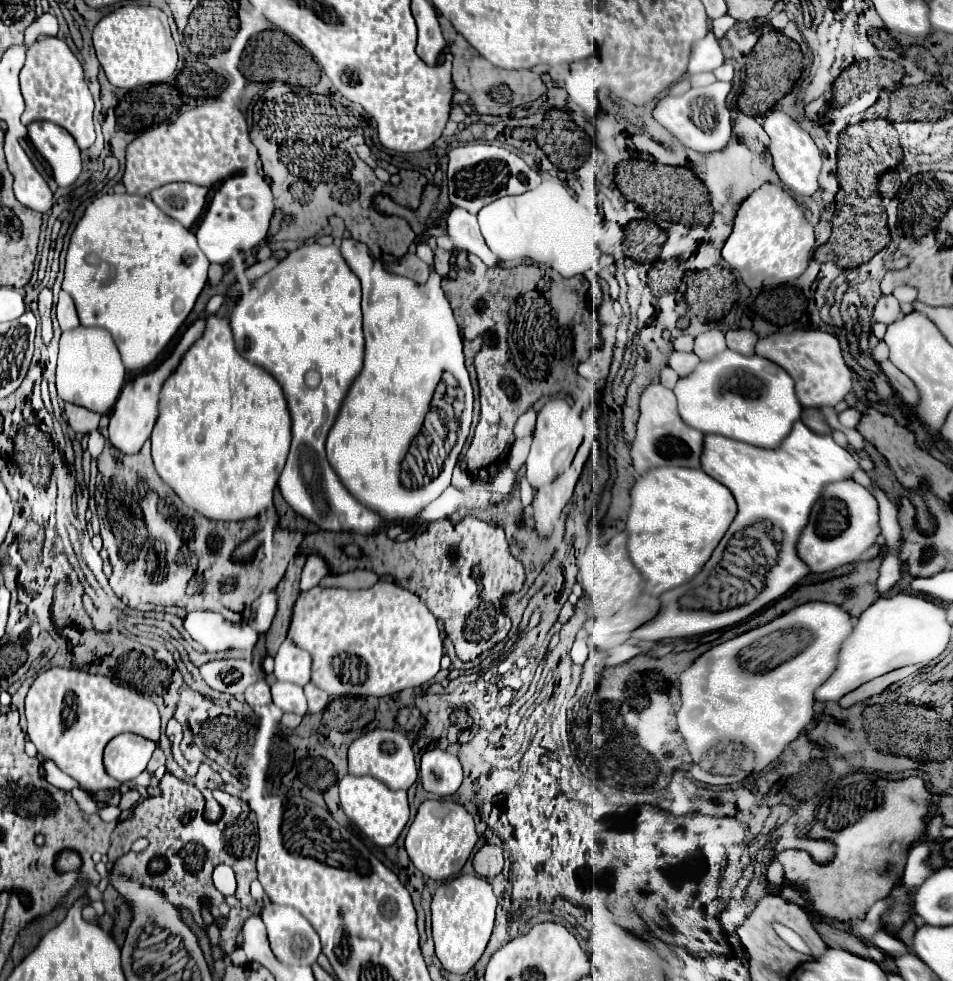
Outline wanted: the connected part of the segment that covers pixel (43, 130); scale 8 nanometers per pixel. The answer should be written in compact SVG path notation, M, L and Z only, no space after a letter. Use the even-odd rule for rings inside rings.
M30 123L28 139L36 151L50 163L58 187L70 187L82 169L80 149L74 139L54 123Z

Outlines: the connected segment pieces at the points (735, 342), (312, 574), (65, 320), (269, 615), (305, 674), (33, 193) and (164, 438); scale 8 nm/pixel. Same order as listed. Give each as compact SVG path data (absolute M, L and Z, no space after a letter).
M734 329L734 331L728 331L726 333L726 341L728 341L728 347L730 349L734 349L734 351L738 351L742 355L752 355L758 337L756 337L754 331Z
M310 557L304 565L304 571L302 571L302 579L300 579L300 595L310 591L316 583L320 583L322 577L328 575L328 567L326 563L320 563L318 557Z
M60 291L60 295L58 295L56 317L58 317L58 323L60 323L62 331L70 331L70 329L76 329L80 325L74 301L72 301L72 297L66 291Z
M270 591L266 593L266 597L260 603L259 607L252 607L252 615L254 615L254 623L252 627L258 631L258 633L266 633L270 629L270 623L276 615L276 591Z
M284 639L274 657L274 675L278 681L290 681L296 685L306 685L310 681L312 657L302 651L292 639Z
M5 134L4 153L8 161L8 169L13 175L14 197L28 209L38 213L46 213L52 207L52 191L36 171L24 149L18 141L8 139Z
M210 315L202 337L184 353L180 365L160 391L158 419L150 435L152 461L162 481L170 485L190 509L214 521L242 521L260 515L272 505L272 495L292 441L290 427L290 411L278 381L236 351L228 315Z

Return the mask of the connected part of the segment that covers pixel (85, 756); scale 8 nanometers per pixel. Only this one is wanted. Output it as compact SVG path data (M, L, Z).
M50 667L34 679L26 695L26 723L26 735L36 745L38 755L44 761L54 761L90 795L121 786L106 775L102 765L102 751L110 739L120 733L136 733L154 743L160 741L160 713L150 699L110 677L64 667Z

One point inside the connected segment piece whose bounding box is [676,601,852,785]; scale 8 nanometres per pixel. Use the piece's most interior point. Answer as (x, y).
(734, 721)

